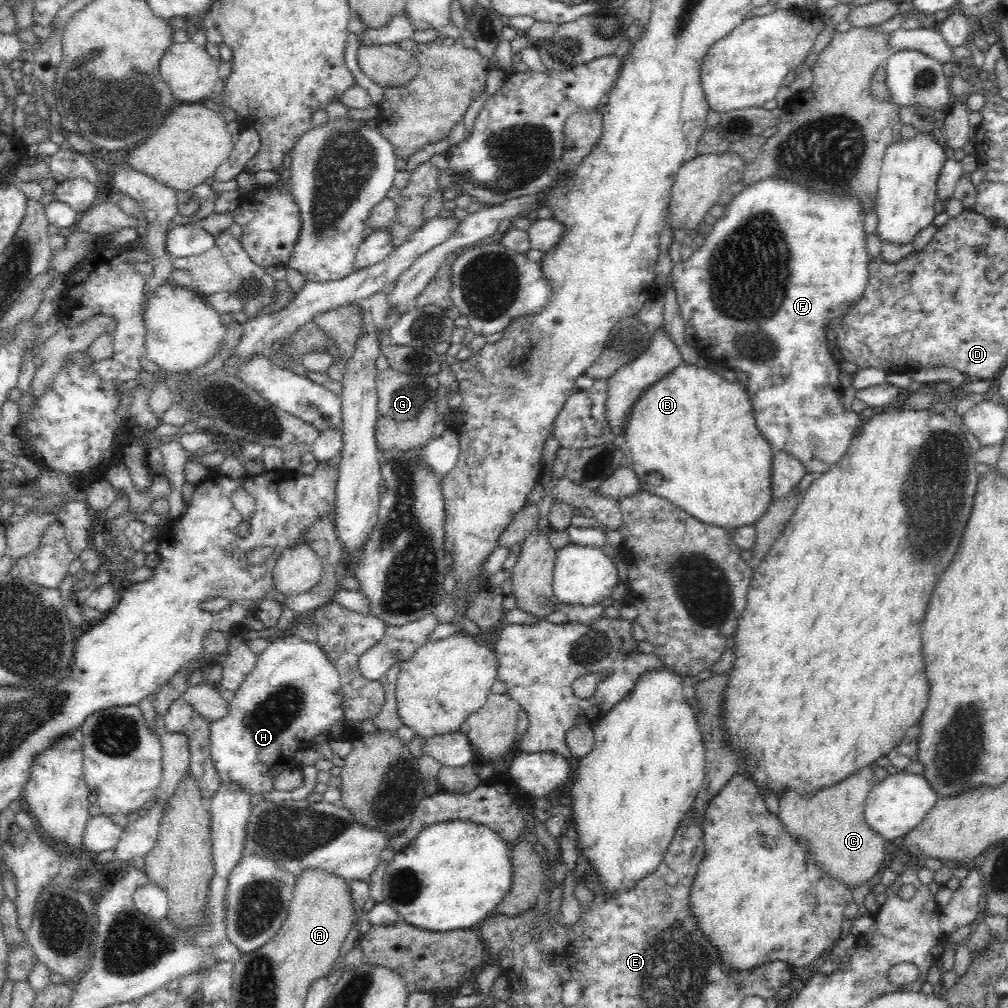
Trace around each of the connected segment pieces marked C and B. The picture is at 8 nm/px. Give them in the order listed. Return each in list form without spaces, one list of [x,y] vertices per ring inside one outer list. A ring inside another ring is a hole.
[[[874,765],[860,768],[858,772],[852,772],[848,778],[844,778],[844,780],[836,782],[836,784],[830,784],[826,788],[816,790],[810,798],[808,798],[808,794],[804,798],[798,792],[788,790],[788,792],[784,792],[780,796],[780,810],[778,810],[780,814],[777,814],[780,816],[782,824],[788,828],[788,832],[791,832],[792,836],[795,836],[798,840],[805,840],[809,844],[811,852],[813,852],[815,859],[824,869],[824,872],[831,874],[838,880],[841,880],[841,882],[845,882],[852,889],[860,886],[866,880],[870,881],[871,878],[874,878],[874,874],[884,867],[882,862],[884,862],[885,838],[882,838],[882,836],[870,828],[864,814],[865,800],[868,792],[870,792],[870,789],[877,782],[872,767]]]
[[[679,364],[640,392],[626,418],[622,436],[630,448],[630,467],[635,470],[642,491],[665,498],[690,516],[729,531],[755,524],[773,501],[770,482],[774,454],[756,427],[750,397],[736,380],[724,379],[715,368]]]

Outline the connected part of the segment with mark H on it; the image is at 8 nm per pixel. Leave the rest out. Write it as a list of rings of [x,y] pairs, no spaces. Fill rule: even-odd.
[[[292,634],[270,642],[258,656],[256,667],[235,691],[228,714],[210,723],[211,760],[220,782],[244,787],[250,797],[273,790],[273,780],[280,772],[301,768],[299,761],[294,762],[297,752],[311,747],[318,734],[328,735],[334,724],[344,722],[344,706],[338,669],[320,646]]]

